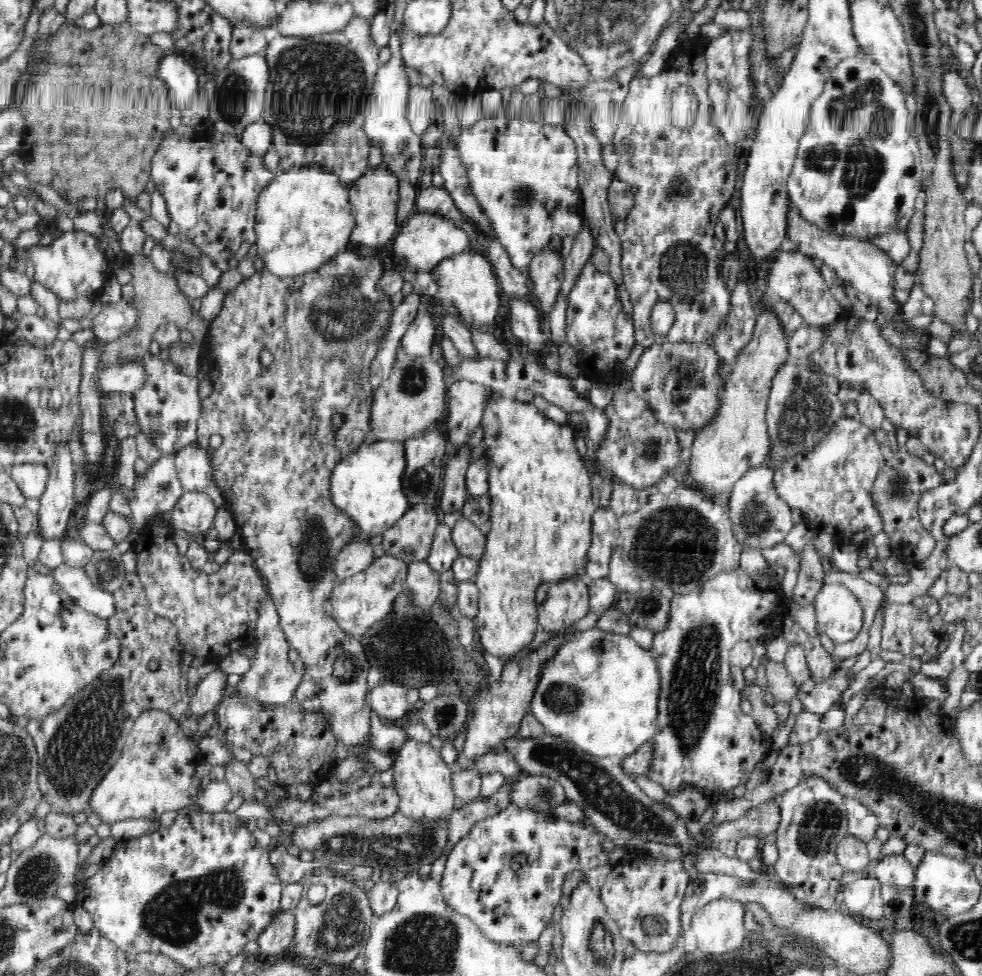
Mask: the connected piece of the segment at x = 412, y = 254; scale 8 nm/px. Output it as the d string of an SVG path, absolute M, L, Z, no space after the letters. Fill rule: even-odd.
M415 211L401 223L396 238L392 240L392 255L396 257L396 261L398 258L404 258L408 262L405 271L407 278L414 278L418 273L430 273L442 260L466 250L468 250L468 233L458 228L454 221L445 216L419 211Z

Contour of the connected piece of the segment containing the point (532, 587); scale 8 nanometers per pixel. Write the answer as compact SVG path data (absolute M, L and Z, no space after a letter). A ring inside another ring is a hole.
M497 390L490 391L488 396L486 396L480 425L482 425L482 431L484 431L482 442L486 444L486 452L482 459L487 464L488 470L487 482L489 487L488 496L491 499L491 528L488 532L485 532L486 548L484 548L482 558L478 559L478 570L476 570L474 576L475 584L479 589L479 611L474 617L473 624L476 624L476 628L478 628L482 649L505 663L508 660L512 660L517 653L524 651L535 636L536 627L539 624L537 620L539 615L537 613L538 605L535 600L537 589L543 583L560 582L560 580L570 578L574 574L583 573L584 564L586 564L586 552L590 548L592 518L597 508L593 504L591 475L575 443L576 428L572 428L568 424L560 424L548 418L534 403L518 402L515 396L504 396L501 392L497 392Z

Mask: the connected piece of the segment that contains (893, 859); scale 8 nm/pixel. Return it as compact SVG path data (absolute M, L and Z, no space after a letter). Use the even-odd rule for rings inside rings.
M886 855L875 866L872 875L878 879L881 884L888 883L897 887L911 889L915 882L915 871L912 864L904 857L899 855Z

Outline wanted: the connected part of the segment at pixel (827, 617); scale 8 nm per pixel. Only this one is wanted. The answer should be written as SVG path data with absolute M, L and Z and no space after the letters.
M825 582L816 594L816 622L820 632L836 644L850 642L863 628L864 613L856 596L843 584Z

